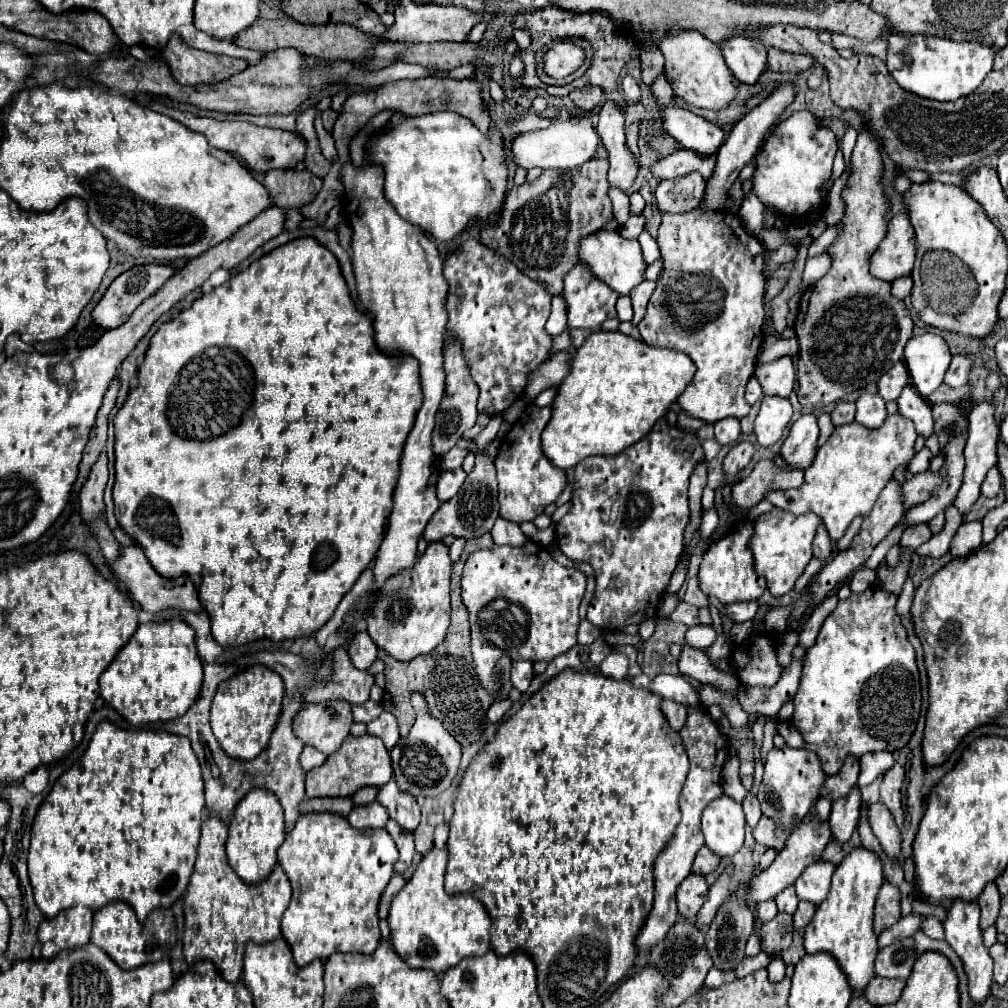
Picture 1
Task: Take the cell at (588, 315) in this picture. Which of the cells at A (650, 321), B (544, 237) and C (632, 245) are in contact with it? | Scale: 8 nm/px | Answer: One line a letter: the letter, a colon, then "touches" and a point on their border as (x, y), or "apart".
A: apart
B: touches (565, 275)
C: touches (597, 277)

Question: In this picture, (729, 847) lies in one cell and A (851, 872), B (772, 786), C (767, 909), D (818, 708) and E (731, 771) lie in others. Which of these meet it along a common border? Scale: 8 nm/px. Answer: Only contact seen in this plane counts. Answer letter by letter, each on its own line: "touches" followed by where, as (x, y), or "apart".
A: apart
B: apart
C: apart
D: apart
E: touches (732, 798)

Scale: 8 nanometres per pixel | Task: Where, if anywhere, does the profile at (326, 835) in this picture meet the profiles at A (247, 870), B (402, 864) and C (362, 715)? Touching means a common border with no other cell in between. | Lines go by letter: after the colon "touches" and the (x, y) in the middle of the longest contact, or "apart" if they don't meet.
A: touches (279, 847)
B: touches (396, 847)
C: apart

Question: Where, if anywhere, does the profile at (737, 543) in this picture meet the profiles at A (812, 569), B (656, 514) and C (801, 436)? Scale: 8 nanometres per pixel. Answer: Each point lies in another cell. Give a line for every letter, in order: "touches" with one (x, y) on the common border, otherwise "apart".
A: apart
B: apart
C: apart

